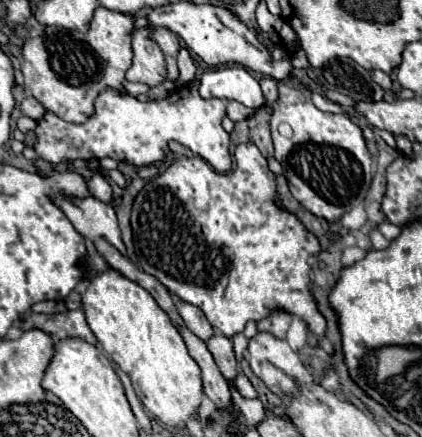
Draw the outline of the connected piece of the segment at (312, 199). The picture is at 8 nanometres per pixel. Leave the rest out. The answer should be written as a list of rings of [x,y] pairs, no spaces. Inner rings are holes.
[[[279,83],[279,101],[273,103],[271,135],[275,159],[283,167],[293,197],[313,215],[333,223],[343,213],[363,203],[373,179],[373,159],[367,151],[361,129],[345,115],[319,111],[309,93],[289,83]]]

